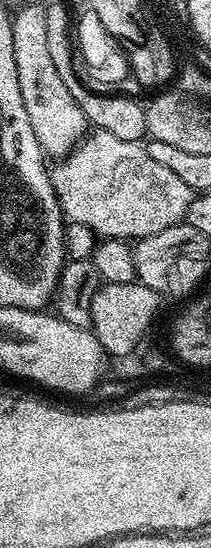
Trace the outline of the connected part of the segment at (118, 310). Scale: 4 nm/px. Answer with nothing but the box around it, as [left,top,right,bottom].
[90,280,164,357]

